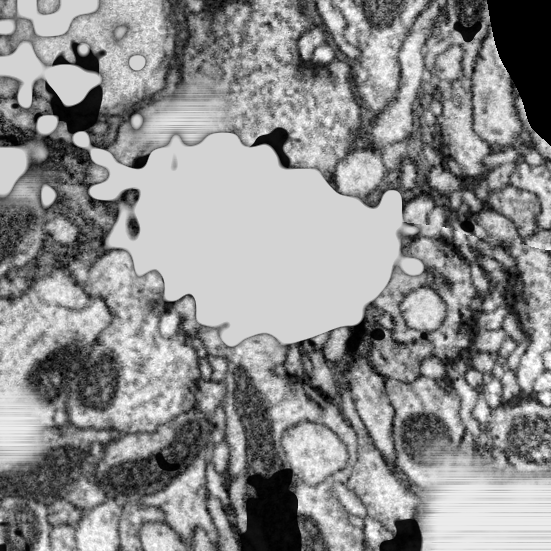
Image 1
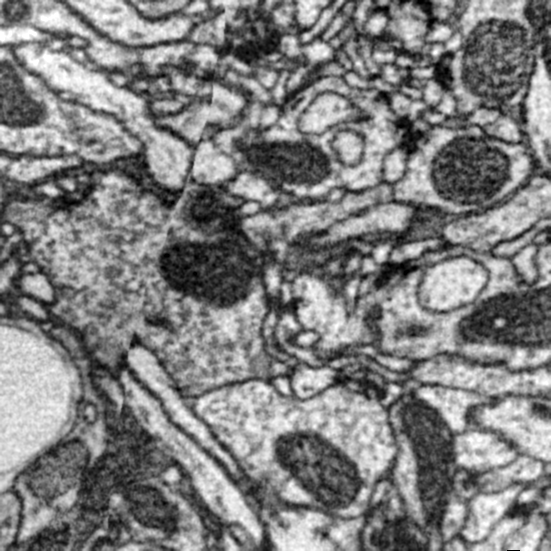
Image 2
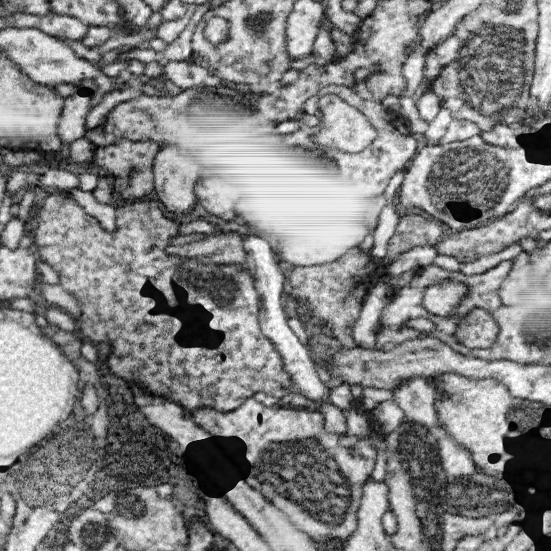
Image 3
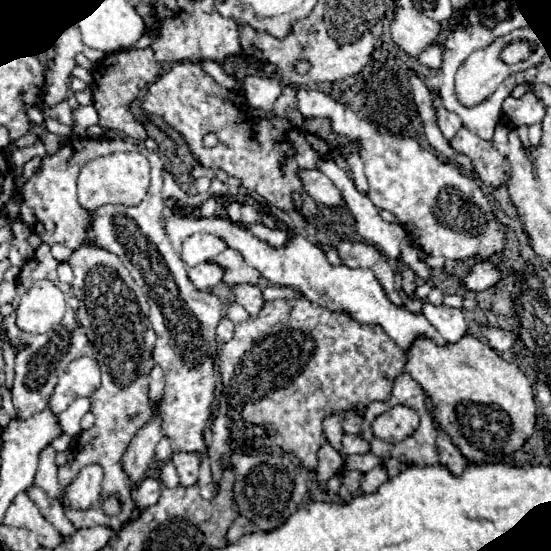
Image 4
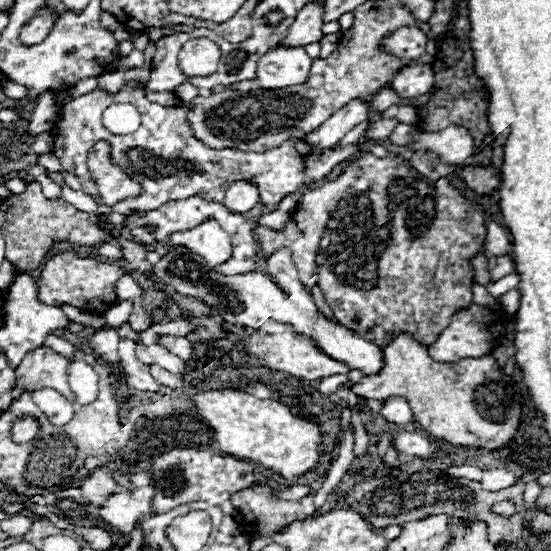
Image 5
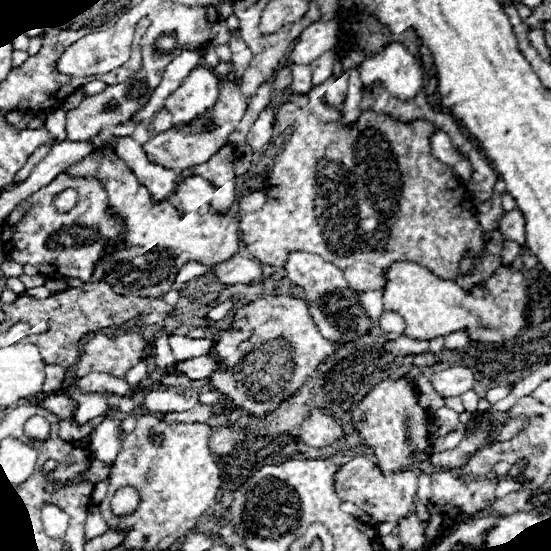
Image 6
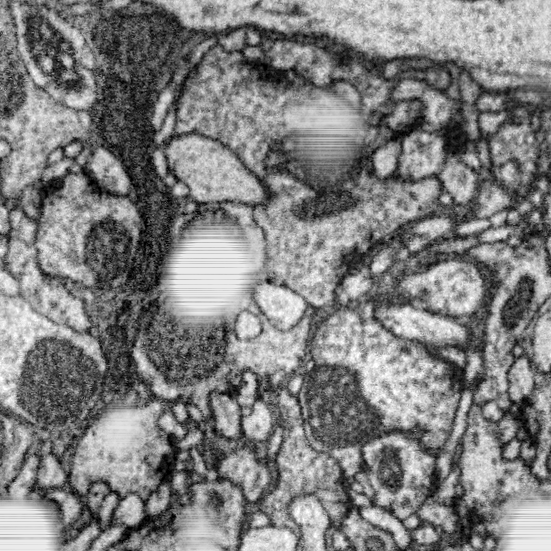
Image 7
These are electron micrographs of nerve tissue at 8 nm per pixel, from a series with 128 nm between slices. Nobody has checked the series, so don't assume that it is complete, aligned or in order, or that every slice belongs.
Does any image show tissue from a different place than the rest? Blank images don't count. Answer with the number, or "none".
none

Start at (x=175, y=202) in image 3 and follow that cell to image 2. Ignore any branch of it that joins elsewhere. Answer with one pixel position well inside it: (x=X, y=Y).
(x=168, y=158)

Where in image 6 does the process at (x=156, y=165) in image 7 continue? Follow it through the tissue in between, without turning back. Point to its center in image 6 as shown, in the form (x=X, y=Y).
(x=404, y=346)

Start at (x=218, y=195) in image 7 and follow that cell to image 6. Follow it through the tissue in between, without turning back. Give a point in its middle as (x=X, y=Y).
(x=493, y=312)

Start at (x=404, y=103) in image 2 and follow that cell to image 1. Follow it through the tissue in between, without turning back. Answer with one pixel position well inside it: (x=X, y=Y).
(x=482, y=412)

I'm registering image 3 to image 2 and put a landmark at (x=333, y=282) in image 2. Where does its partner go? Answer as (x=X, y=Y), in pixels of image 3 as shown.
(x=330, y=293)

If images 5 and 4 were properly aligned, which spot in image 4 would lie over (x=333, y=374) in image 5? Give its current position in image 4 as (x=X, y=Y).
(x=390, y=279)

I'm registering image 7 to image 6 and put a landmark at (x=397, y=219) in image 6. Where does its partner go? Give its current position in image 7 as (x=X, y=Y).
(x=279, y=151)

